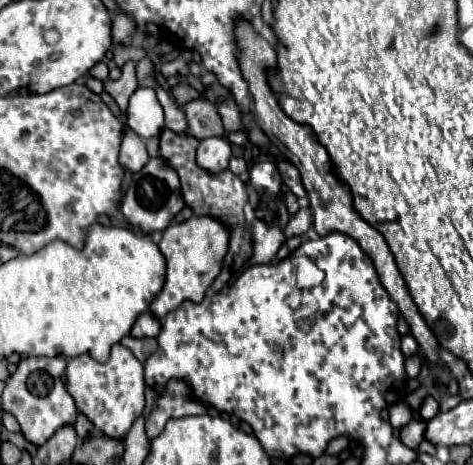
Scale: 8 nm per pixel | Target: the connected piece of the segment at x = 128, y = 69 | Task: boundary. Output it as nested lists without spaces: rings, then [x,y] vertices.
[[[127,61],[123,65],[123,75],[117,79],[117,81],[111,81],[111,79],[105,79],[103,85],[105,85],[105,91],[115,99],[115,103],[119,105],[119,109],[125,113],[127,111],[127,105],[129,105],[129,97],[133,95],[133,91],[139,87],[137,83],[137,69],[135,69],[135,61]]]

